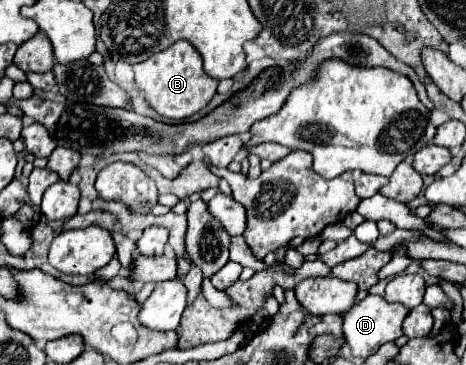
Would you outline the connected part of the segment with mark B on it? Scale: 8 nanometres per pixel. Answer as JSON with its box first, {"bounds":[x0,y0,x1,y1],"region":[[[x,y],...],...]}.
{"bounds":[134,41,218,121],"region":[[[176,41],[166,51],[154,53],[154,57],[148,57],[146,61],[136,63],[134,73],[136,73],[136,85],[144,93],[146,101],[160,115],[176,119],[176,121],[192,117],[200,109],[204,109],[214,97],[218,87],[218,81],[208,77],[202,71],[202,57],[196,53],[196,49],[188,41]]]}

